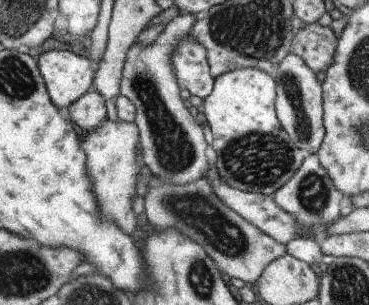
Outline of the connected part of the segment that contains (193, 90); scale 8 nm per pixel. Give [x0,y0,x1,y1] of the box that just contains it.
[171,32,214,99]

